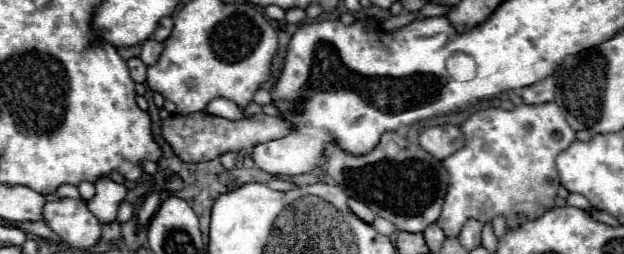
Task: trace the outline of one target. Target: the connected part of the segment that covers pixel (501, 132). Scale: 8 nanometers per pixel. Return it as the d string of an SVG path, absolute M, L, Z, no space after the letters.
M554 101L542 105L522 103L510 111L486 107L474 111L462 123L462 129L466 133L464 149L442 161L450 175L450 187L436 223L446 237L458 237L468 219L484 225L502 215L506 229L518 229L524 221L536 221L556 207L560 187L556 157L576 141L576 133Z

